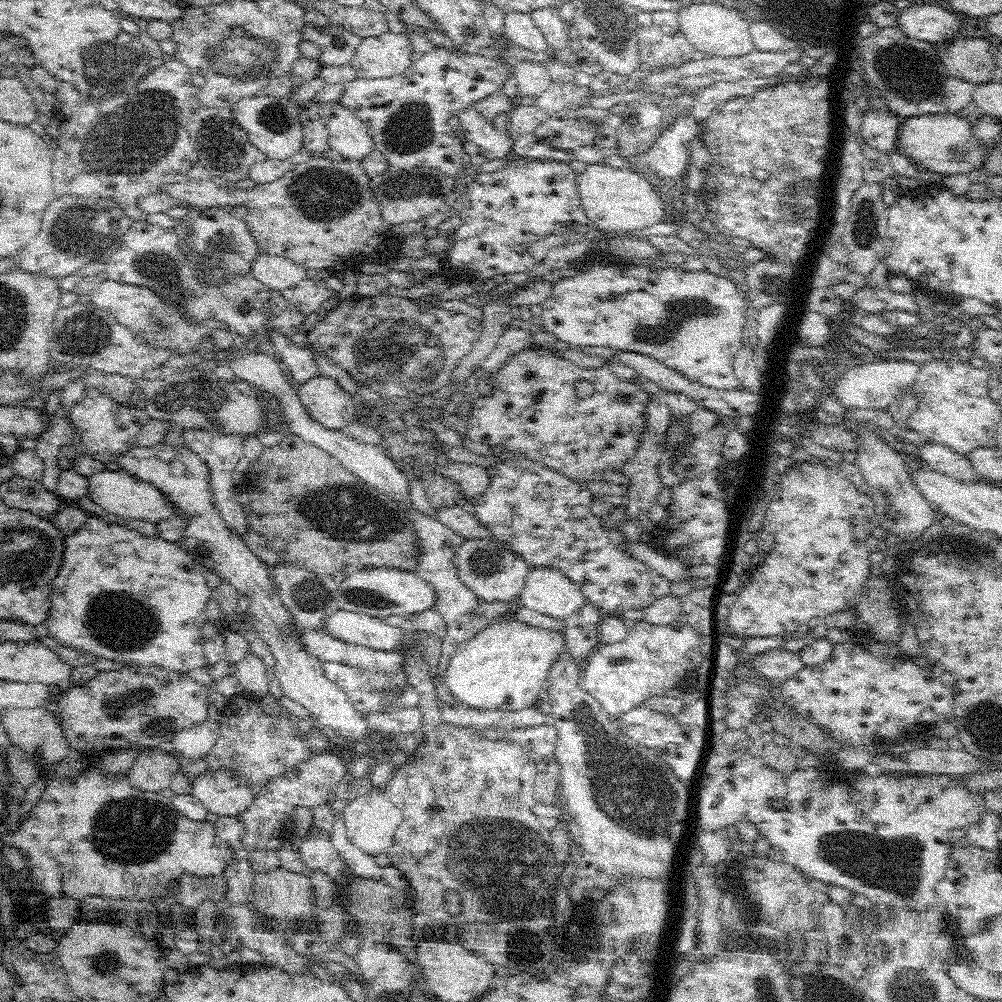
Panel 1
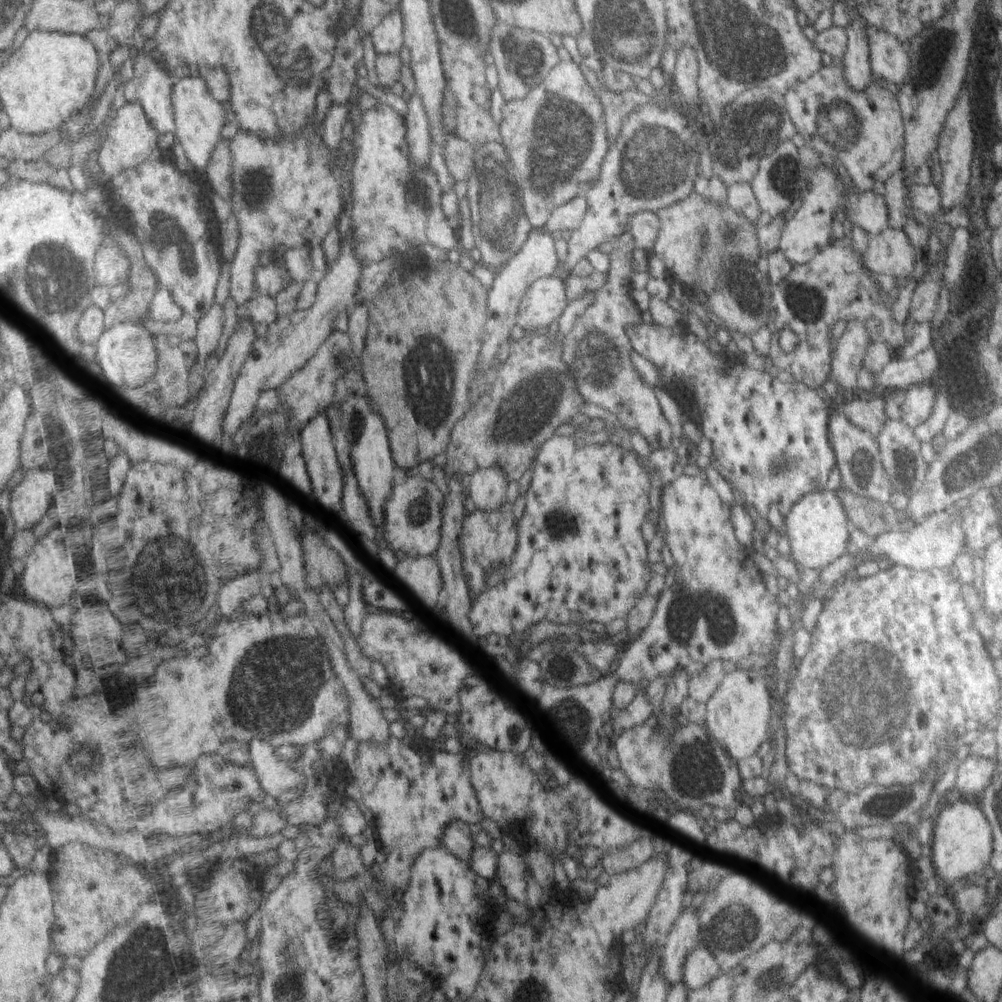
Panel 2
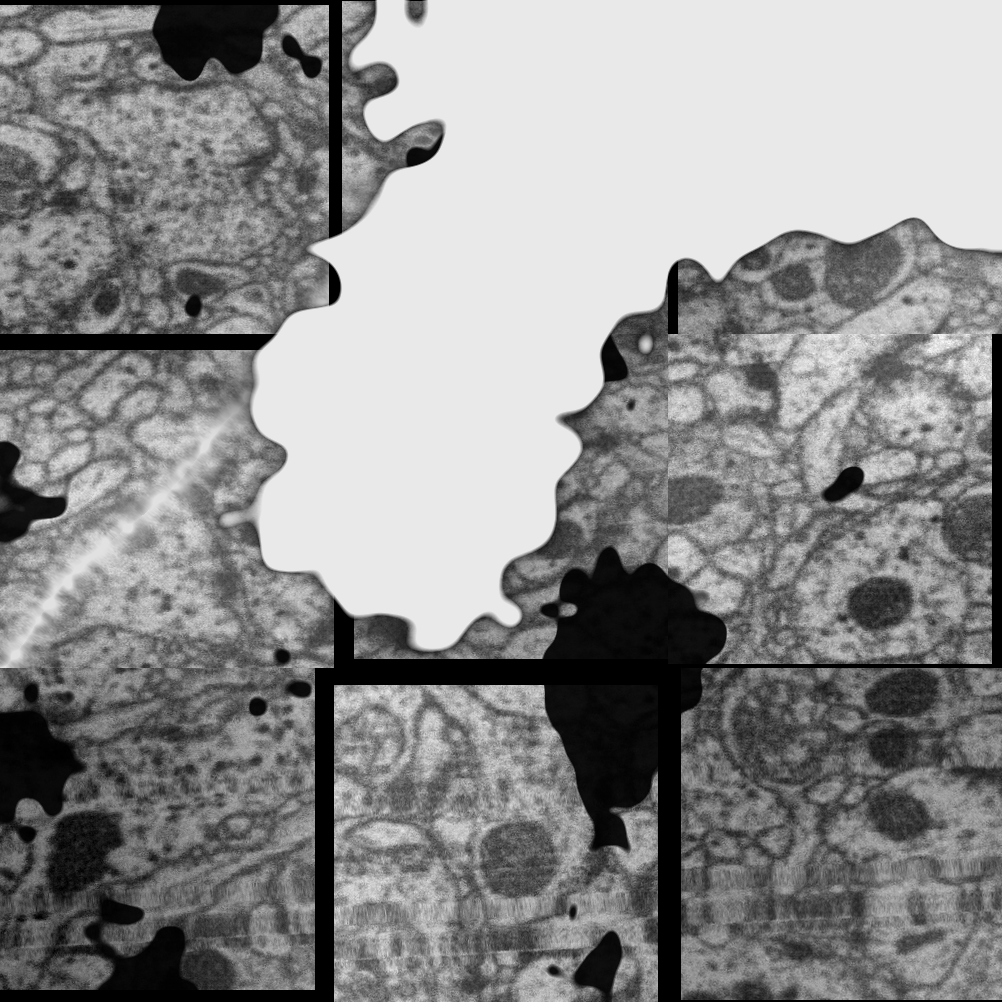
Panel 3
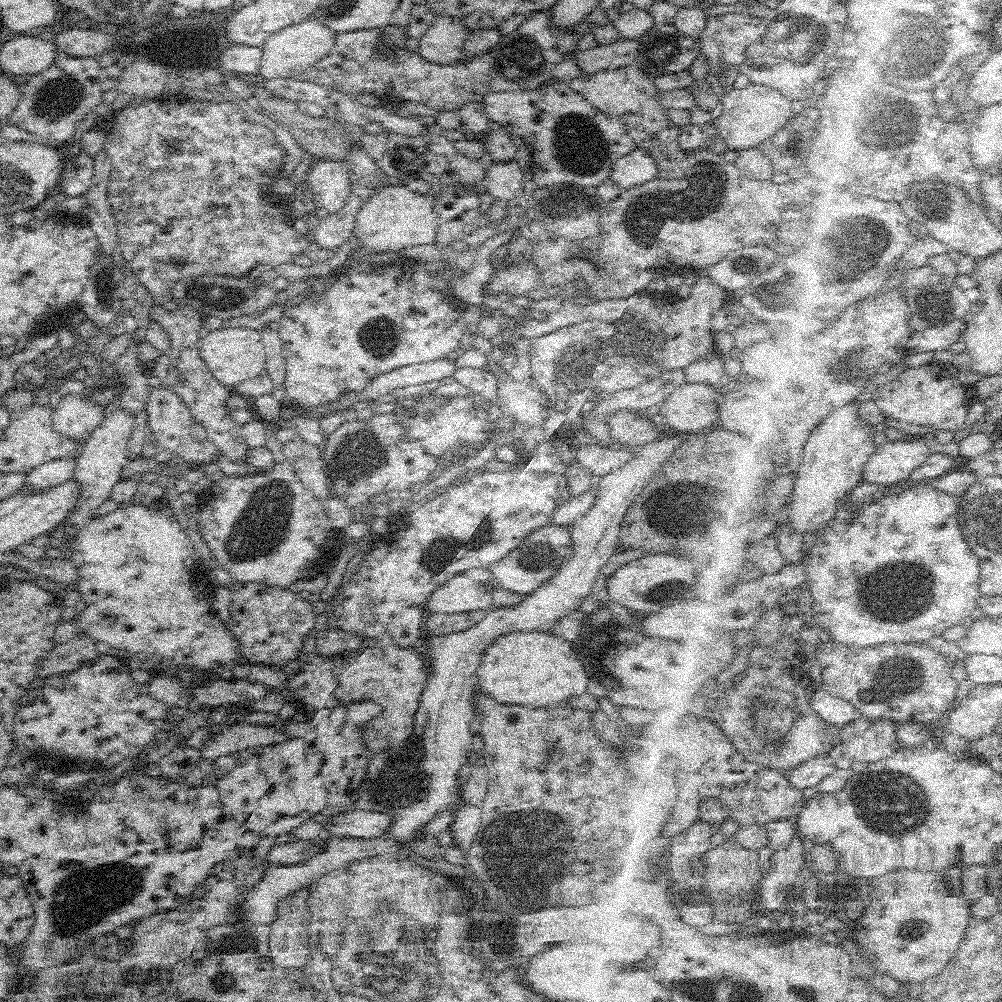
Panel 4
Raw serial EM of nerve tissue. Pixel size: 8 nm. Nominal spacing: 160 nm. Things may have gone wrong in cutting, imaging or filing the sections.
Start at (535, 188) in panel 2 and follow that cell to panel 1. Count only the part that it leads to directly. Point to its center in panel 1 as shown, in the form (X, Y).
(162, 325)

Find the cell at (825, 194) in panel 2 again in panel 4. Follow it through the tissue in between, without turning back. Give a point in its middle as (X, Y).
(637, 169)

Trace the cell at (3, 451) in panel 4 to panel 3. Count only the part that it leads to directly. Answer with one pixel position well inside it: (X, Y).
(39, 442)

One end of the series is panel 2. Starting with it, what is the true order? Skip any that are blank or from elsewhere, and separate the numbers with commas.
2, 1, 4, 3

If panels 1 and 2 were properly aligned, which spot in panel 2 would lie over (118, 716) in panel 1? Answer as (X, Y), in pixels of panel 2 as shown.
(164, 215)

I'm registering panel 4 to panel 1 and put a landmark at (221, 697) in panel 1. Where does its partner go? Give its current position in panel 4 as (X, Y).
(800, 670)

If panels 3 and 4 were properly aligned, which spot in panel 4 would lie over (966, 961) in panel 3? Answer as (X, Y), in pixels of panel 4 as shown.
(960, 946)

